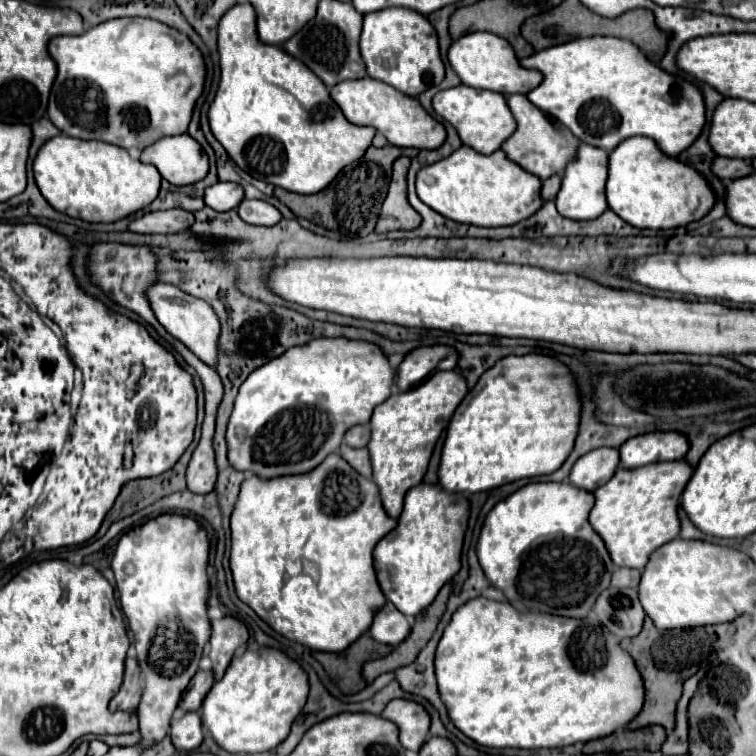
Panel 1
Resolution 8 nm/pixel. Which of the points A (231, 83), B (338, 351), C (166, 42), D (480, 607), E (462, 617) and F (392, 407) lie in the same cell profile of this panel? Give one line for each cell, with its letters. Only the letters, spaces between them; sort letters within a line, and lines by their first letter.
A
B
C
D E
F

